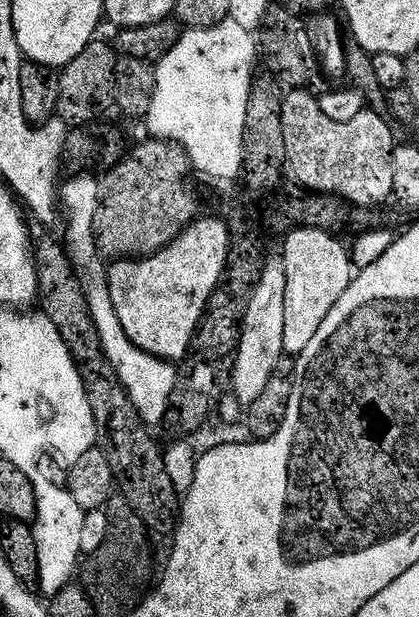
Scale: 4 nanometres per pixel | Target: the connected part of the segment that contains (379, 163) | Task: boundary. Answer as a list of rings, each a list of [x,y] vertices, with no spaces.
[[[290,91],[281,112],[290,177],[307,190],[335,194],[353,206],[382,207],[382,202],[393,195],[393,152],[397,145],[392,123],[384,118],[365,108],[353,120],[329,120],[315,96]]]

